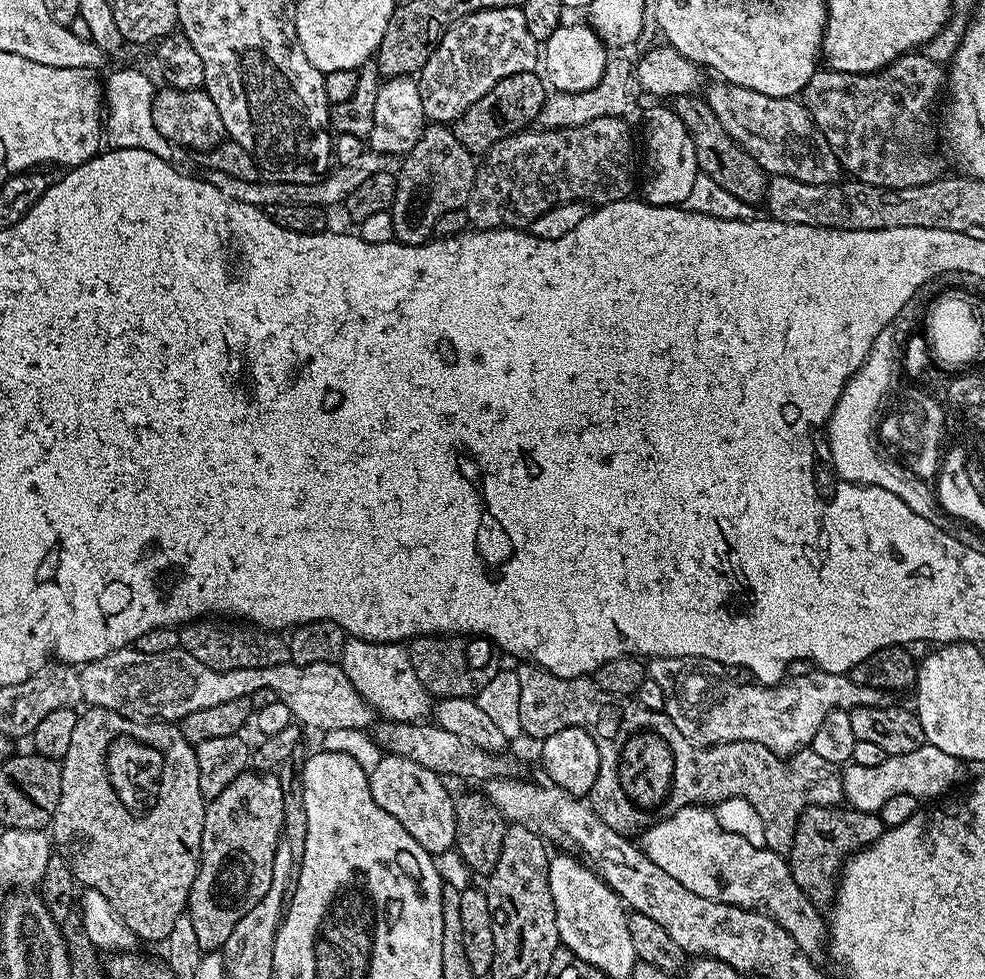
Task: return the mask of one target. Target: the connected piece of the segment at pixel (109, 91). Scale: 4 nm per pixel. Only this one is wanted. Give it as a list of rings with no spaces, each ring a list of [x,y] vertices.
[[[120,68],[117,72],[112,72],[102,84],[102,100],[106,105],[106,140],[112,148],[129,148],[130,150],[150,150],[150,154],[158,154],[158,158],[166,161],[173,159],[173,145],[169,144],[162,134],[158,134],[158,129],[154,126],[154,102],[156,101],[157,85],[152,85],[152,80],[144,72],[139,72],[136,68]]]

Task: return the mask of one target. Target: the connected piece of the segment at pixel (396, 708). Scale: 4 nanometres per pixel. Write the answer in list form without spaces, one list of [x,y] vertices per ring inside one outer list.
[[[345,639],[342,667],[346,678],[354,682],[354,690],[362,694],[373,713],[380,715],[381,712],[385,721],[420,722],[429,715],[429,694],[422,682],[418,682],[418,674],[414,674],[410,654],[403,643],[379,644],[369,640]]]

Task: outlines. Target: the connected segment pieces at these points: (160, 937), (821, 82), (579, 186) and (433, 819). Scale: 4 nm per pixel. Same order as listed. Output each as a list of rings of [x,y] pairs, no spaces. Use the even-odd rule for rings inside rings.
[[[91,706],[85,707],[83,710],[85,712],[81,711],[74,722],[74,734],[70,741],[70,750],[66,750],[64,759],[59,761],[61,768],[61,797],[58,799],[58,806],[50,825],[50,835],[55,851],[66,861],[68,867],[72,870],[72,875],[76,877],[84,888],[102,890],[102,894],[106,894],[106,902],[110,902],[110,906],[119,914],[121,922],[141,941],[158,940],[158,942],[164,942],[178,918],[185,915],[188,907],[188,895],[194,886],[196,872],[200,868],[200,847],[202,846],[202,826],[204,825],[206,801],[202,790],[198,790],[198,758],[196,757],[196,749],[183,736],[179,727],[172,731],[172,744],[168,744],[168,722],[164,722],[164,748],[168,748],[168,757],[164,759],[164,779],[160,785],[160,794],[156,797],[154,807],[137,818],[133,813],[129,812],[126,806],[120,804],[118,794],[108,780],[108,748],[112,744],[112,732],[108,732],[108,710]]]
[[[913,50],[879,72],[850,74],[817,70],[804,88],[802,103],[826,142],[830,142],[830,150],[834,150],[841,169],[851,179],[879,188],[909,188],[929,184],[945,175],[944,160],[936,149],[936,103],[945,92],[945,65],[931,61],[923,51]]]
[[[607,116],[606,118],[594,118],[586,122],[580,128],[546,128],[543,130],[525,130],[516,133],[515,136],[508,136],[502,142],[498,142],[489,152],[483,153],[476,169],[476,181],[470,190],[470,198],[466,205],[468,212],[468,223],[473,229],[483,230],[485,228],[519,228],[527,229],[542,214],[554,210],[554,206],[559,204],[574,204],[577,202],[587,202],[592,206],[627,200],[633,195],[632,175],[636,172],[636,148],[632,145],[633,129],[623,118],[619,116]]]
[[[384,754],[374,772],[368,774],[370,782],[370,794],[386,810],[386,814],[394,814],[402,826],[406,826],[406,834],[410,834],[427,852],[439,854],[439,852],[452,852],[456,843],[456,802],[453,793],[448,793],[448,788],[443,784],[437,773],[430,771],[426,766],[418,766],[418,762],[407,760],[401,756],[389,756]]]

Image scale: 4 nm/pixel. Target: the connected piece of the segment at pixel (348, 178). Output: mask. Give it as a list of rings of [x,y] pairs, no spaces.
[[[368,150],[365,151],[364,155],[355,158],[354,162],[333,167],[328,175],[317,184],[277,184],[275,182],[261,182],[260,180],[242,182],[240,178],[230,178],[230,174],[215,170],[209,171],[206,179],[218,191],[226,194],[226,198],[252,204],[261,210],[271,209],[271,204],[336,204],[336,206],[340,206],[343,205],[347,196],[354,194],[356,187],[362,186],[362,182],[366,182],[366,178],[370,178],[370,174],[385,171],[386,164],[384,163],[386,160],[381,153]]]

